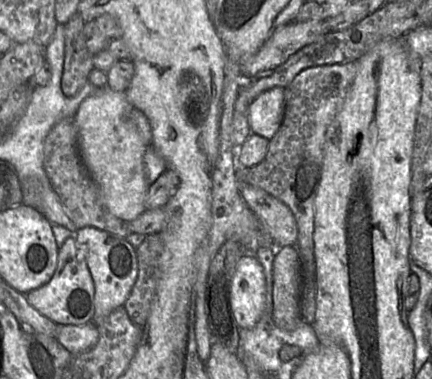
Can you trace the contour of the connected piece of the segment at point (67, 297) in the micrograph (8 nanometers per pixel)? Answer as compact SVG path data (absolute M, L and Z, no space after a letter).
M68 237L58 248L57 266L51 279L25 296L30 305L56 324L81 325L92 319L94 284L84 253L74 237Z

